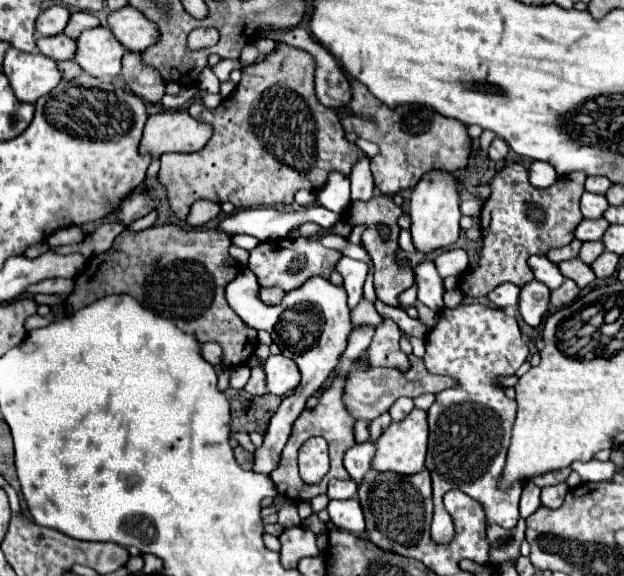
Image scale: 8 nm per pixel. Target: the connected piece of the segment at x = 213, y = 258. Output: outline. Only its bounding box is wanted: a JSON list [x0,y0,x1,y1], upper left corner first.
[64,225,258,369]

